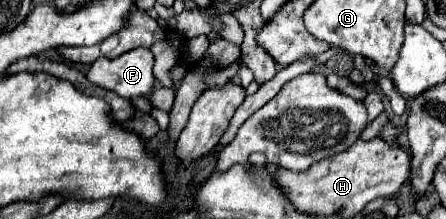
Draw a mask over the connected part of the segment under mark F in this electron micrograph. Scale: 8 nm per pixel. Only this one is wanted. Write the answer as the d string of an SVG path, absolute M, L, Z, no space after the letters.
M139 47L115 59L99 57L95 63L91 63L87 79L93 85L115 91L125 99L147 97L155 87L153 53L145 47Z

